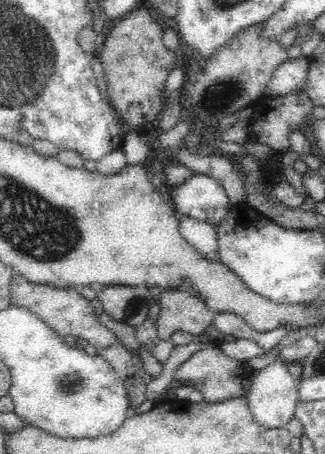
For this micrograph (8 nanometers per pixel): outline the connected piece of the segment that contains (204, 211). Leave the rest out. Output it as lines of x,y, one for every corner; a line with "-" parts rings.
194,174
184,184
171,188
171,205
178,215
187,215
215,228
231,211
232,203
219,180

